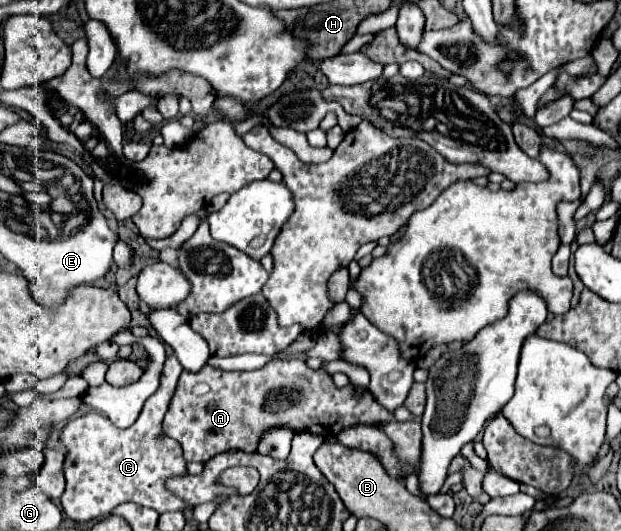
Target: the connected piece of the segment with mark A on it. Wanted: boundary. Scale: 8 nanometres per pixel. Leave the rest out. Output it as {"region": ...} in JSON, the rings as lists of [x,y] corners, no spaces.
{"region":[[[285,358],[285,360],[271,360],[263,368],[253,372],[225,372],[213,366],[203,366],[199,372],[183,370],[177,382],[177,390],[171,398],[169,410],[163,420],[163,432],[175,438],[183,448],[183,458],[187,462],[207,462],[213,456],[227,452],[227,450],[241,450],[241,452],[257,452],[257,444],[261,436],[269,428],[287,426],[293,432],[311,432],[321,436],[335,436],[345,428],[365,424],[377,426],[387,424],[393,420],[393,414],[383,408],[367,388],[347,384],[345,388],[335,388],[331,374],[323,368],[313,370],[307,366],[303,358]]]}

